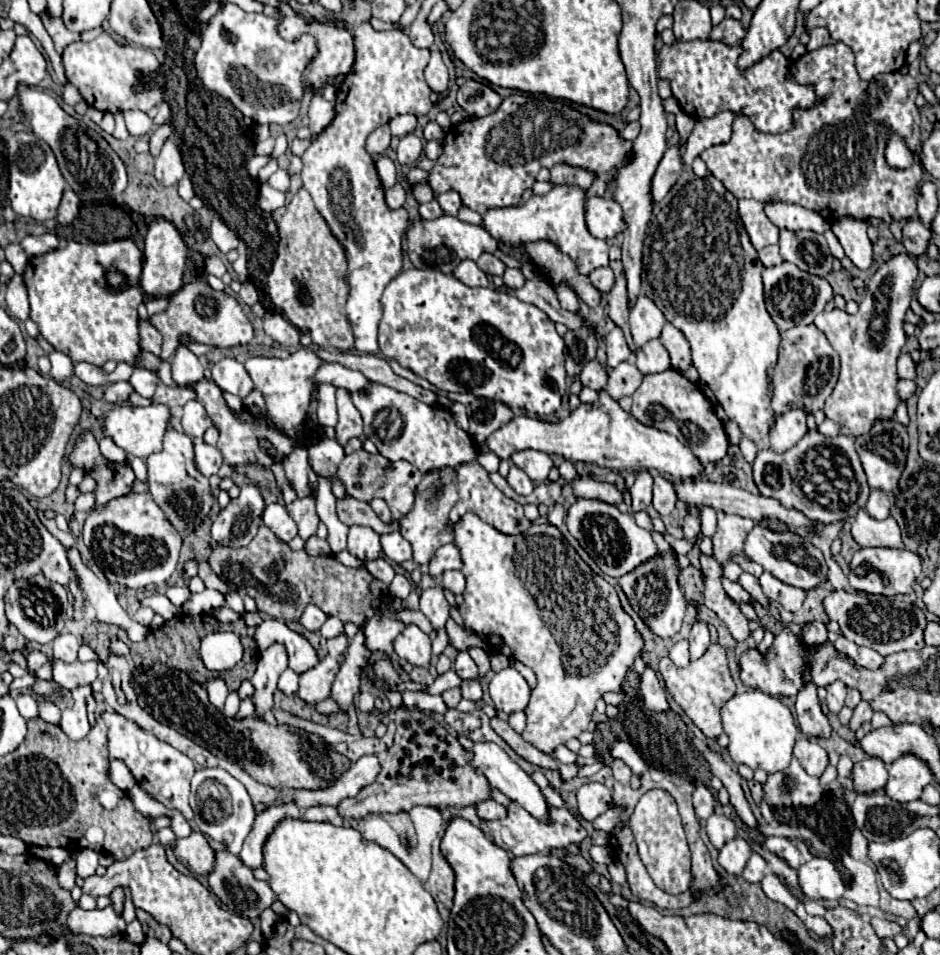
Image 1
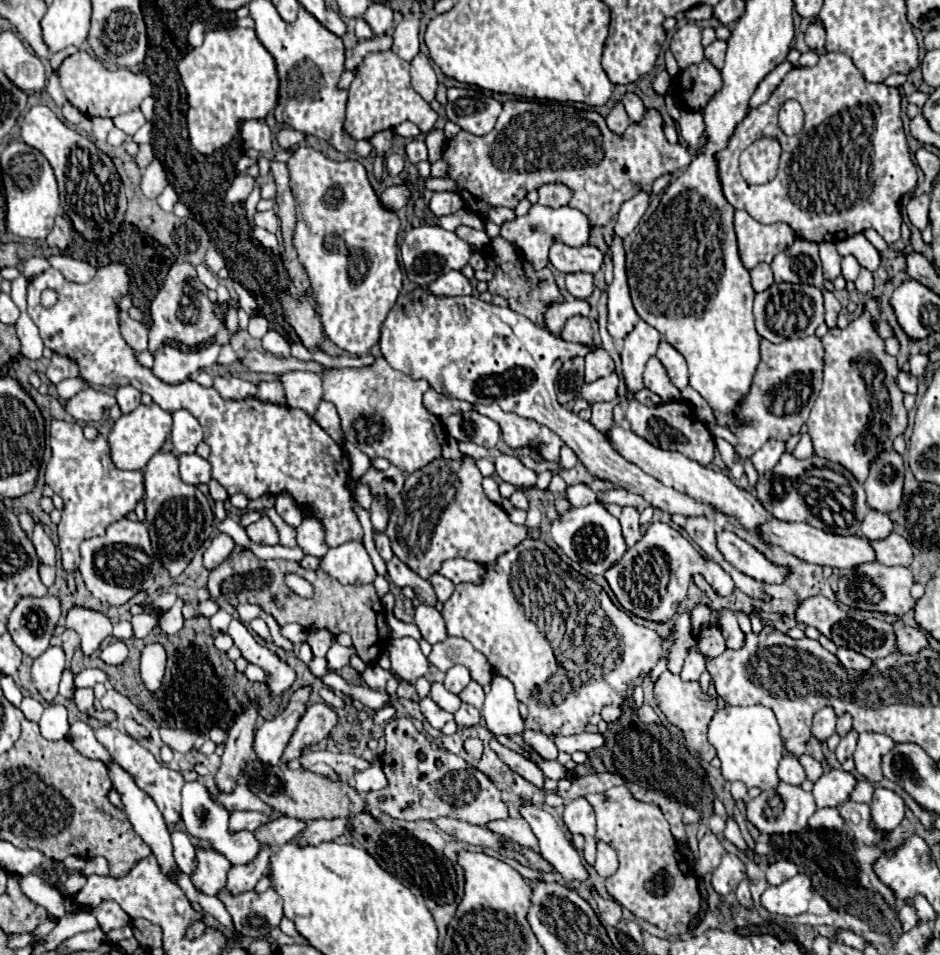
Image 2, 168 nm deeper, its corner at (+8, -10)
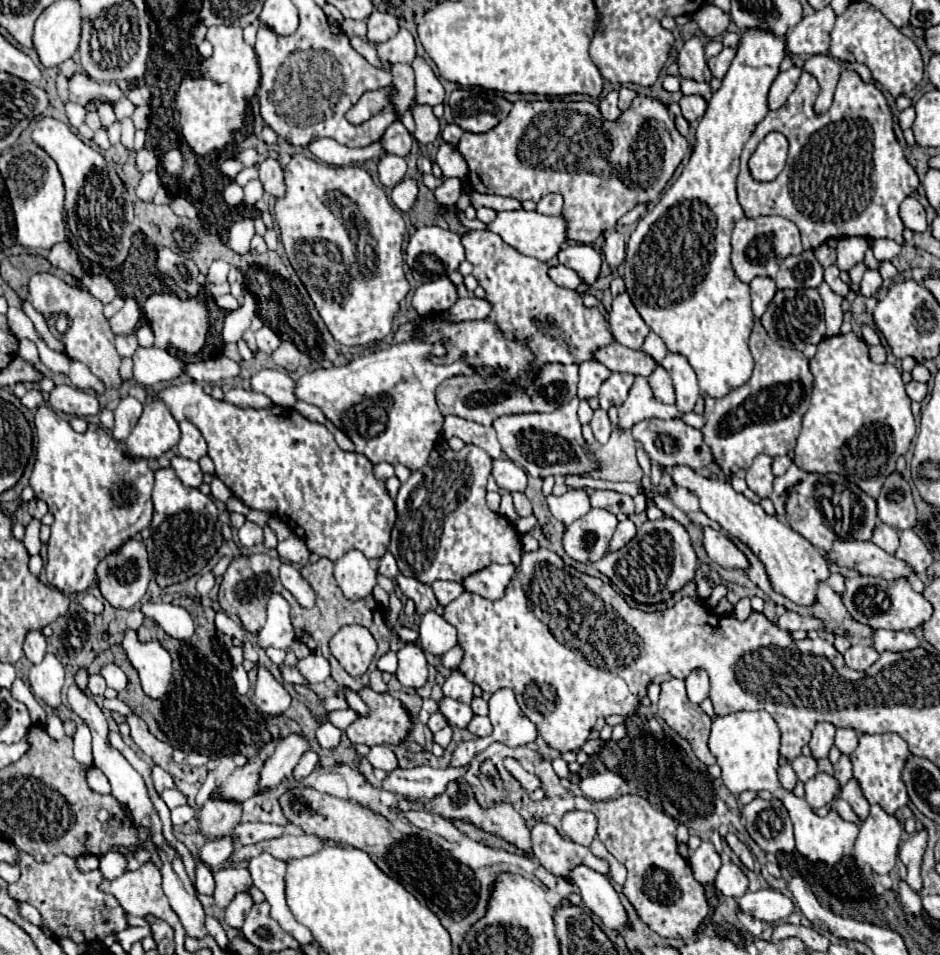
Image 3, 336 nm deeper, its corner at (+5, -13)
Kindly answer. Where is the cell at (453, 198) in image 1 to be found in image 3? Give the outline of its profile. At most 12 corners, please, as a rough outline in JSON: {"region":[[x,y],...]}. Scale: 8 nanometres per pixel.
{"region":[[445,179],[433,193],[443,207],[453,209],[461,181]]}

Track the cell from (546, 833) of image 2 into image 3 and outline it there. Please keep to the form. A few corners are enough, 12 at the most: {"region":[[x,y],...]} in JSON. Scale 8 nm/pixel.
{"region":[[585,865],[571,871],[583,903],[605,927],[631,927],[617,891],[605,875]]}

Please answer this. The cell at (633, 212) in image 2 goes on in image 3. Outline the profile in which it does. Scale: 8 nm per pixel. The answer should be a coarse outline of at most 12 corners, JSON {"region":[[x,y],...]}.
{"region":[[605,233],[603,255],[611,271],[625,260],[621,233]]}

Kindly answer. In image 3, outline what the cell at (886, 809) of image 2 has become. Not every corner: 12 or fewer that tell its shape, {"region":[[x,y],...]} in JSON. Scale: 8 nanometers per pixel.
{"region":[[873,805],[855,841],[855,863],[895,867],[899,819]]}

